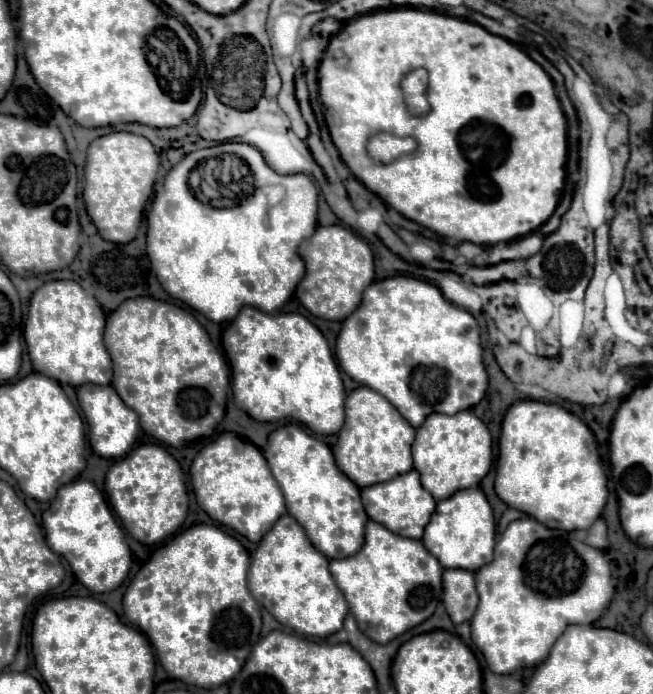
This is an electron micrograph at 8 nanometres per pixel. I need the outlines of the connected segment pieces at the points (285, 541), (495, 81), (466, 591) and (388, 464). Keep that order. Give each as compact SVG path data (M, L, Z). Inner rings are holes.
M284 514L274 524L254 552L248 570L248 588L256 602L278 622L307 639L324 639L338 632L348 612L348 606L344 608L344 594L332 582L328 558L314 548L302 526L290 514Z
M418 8L380 10L358 16L348 24L348 30L344 26L332 36L318 74L320 100L326 106L326 124L342 160L368 190L378 194L402 216L458 242L494 246L532 234L556 210L568 160L566 116L552 78L510 40L486 32L480 24L446 14L422 12ZM336 50L346 52L350 58L346 68L336 66L332 58L332 52ZM416 68L426 68L430 74L428 102L432 110L424 118L414 118L408 112L400 90L402 76ZM378 132L410 136L418 142L418 150L414 150L414 154L404 154L386 166L378 166L366 148L368 138ZM438 148L462 148L460 152L470 164L470 170L458 166L458 162L448 162L448 152L440 154Z
M444 570L444 594L442 602L454 624L468 622L478 606L478 592L474 584L474 572L468 570Z
M356 388L346 398L346 422L338 434L334 456L338 468L360 488L386 482L406 470L412 470L410 446L414 428L398 414L398 410L370 388Z

